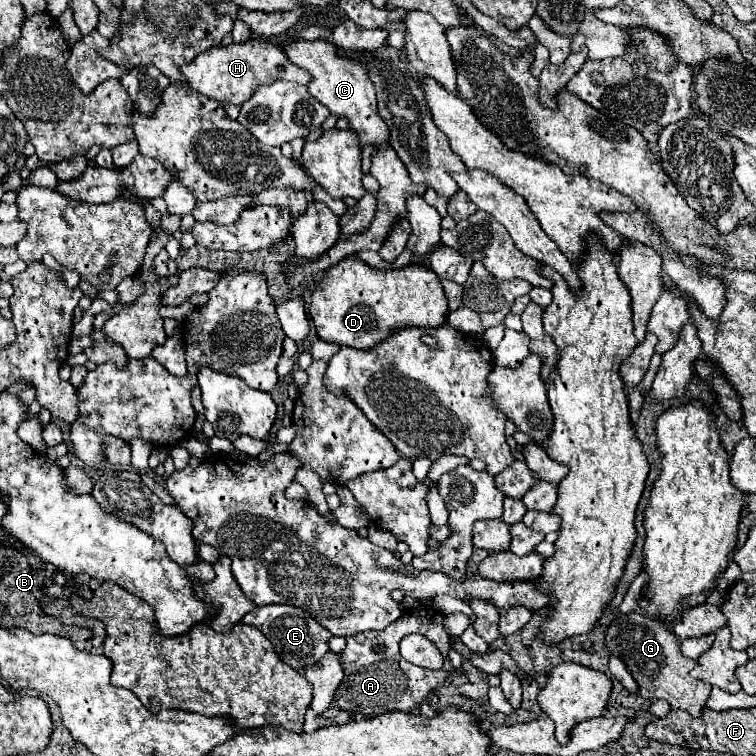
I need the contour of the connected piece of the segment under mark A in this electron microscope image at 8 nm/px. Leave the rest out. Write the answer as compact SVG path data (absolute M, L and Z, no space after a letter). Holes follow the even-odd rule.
M419 607L403 613L397 621L393 621L389 627L375 631L375 633L355 633L347 637L347 647L341 653L341 661L345 667L345 677L341 681L341 689L337 691L337 699L341 701L341 709L351 713L363 713L363 715L381 715L389 711L411 711L421 701L425 701L427 693L443 685L445 677L453 671L449 663L449 649L451 649L451 637L447 629L443 627L445 615L435 611L433 607ZM409 633L421 633L427 635L441 651L445 660L443 669L423 669L417 665L407 663L399 653L399 641L401 637ZM377 645L383 649L377 651Z

